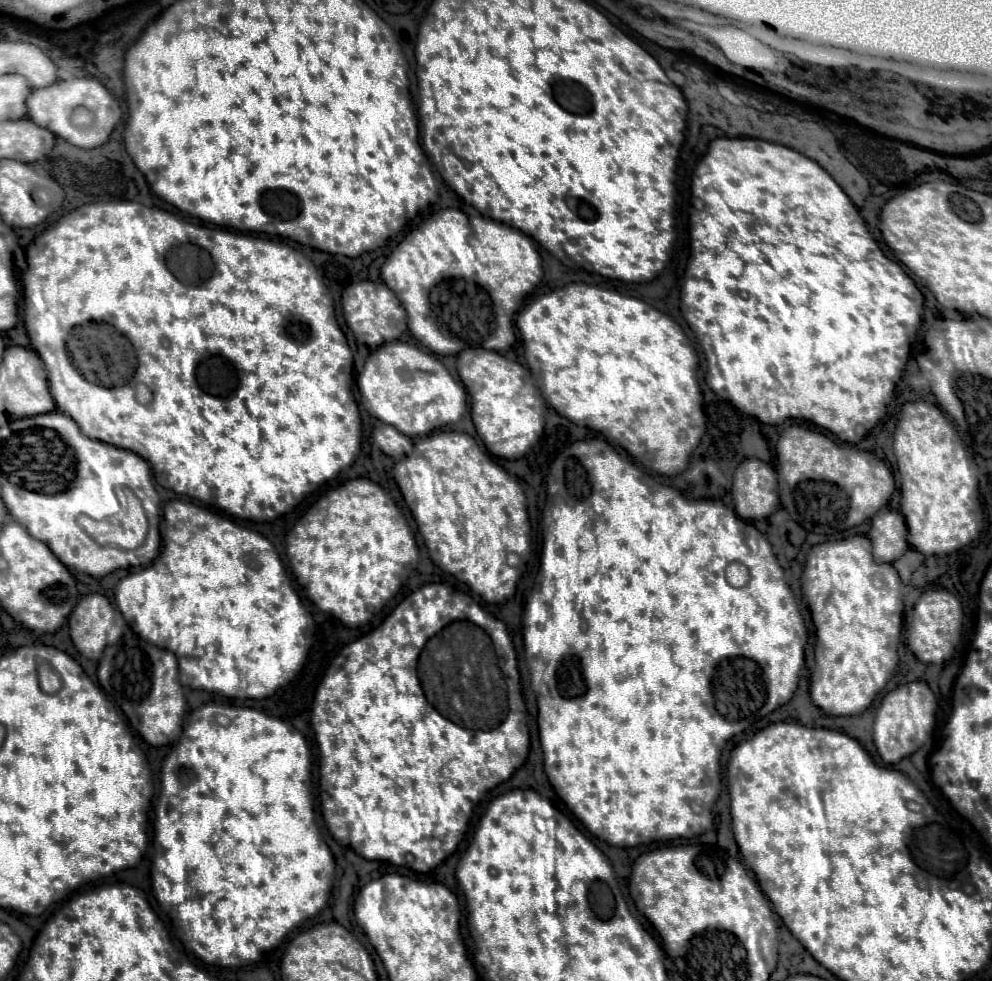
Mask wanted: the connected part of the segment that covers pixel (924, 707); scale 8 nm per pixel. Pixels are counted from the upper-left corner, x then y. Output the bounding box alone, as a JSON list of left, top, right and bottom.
[873,681,935,763]

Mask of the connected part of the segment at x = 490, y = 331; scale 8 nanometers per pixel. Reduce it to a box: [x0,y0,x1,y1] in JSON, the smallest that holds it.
[381,209,541,355]

